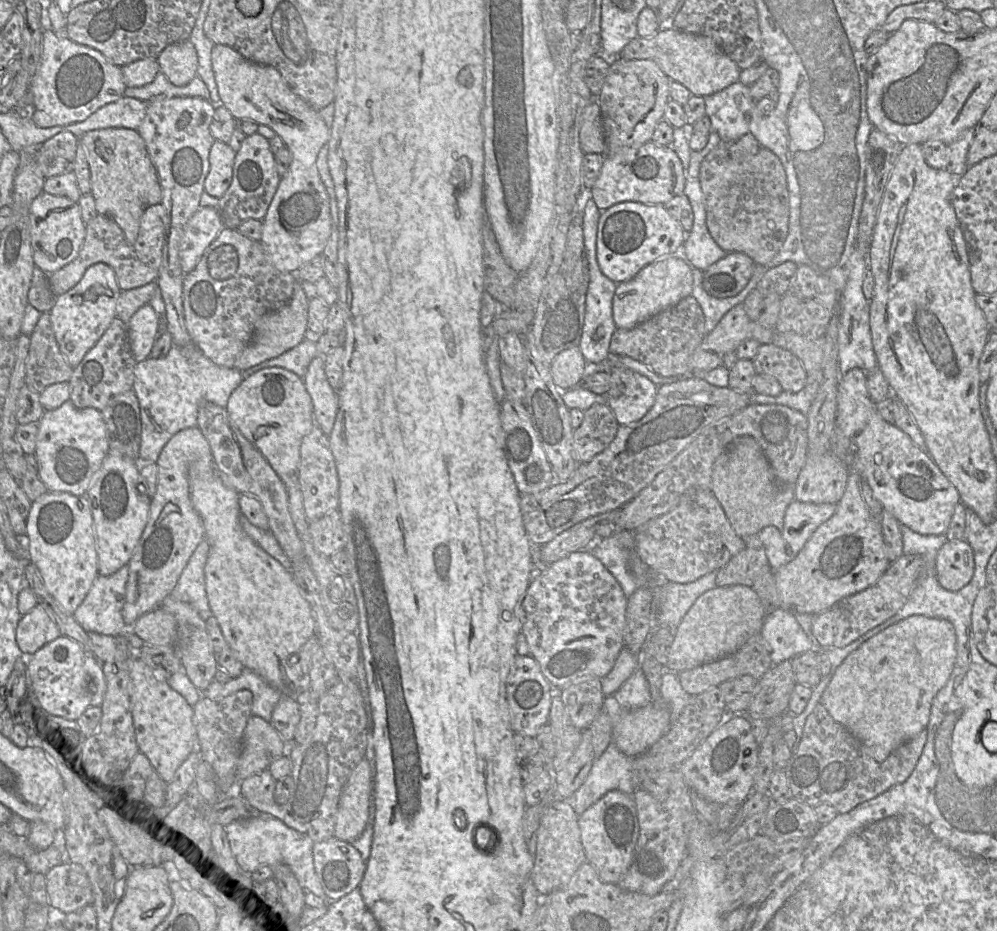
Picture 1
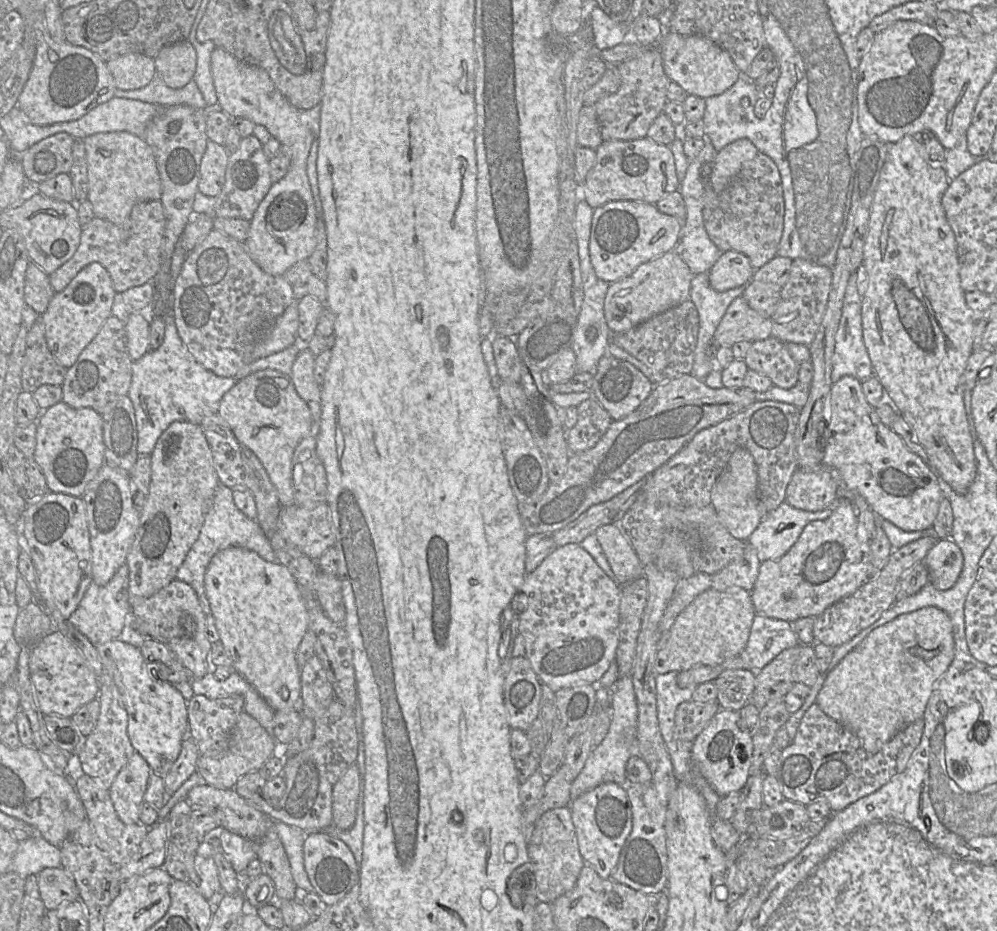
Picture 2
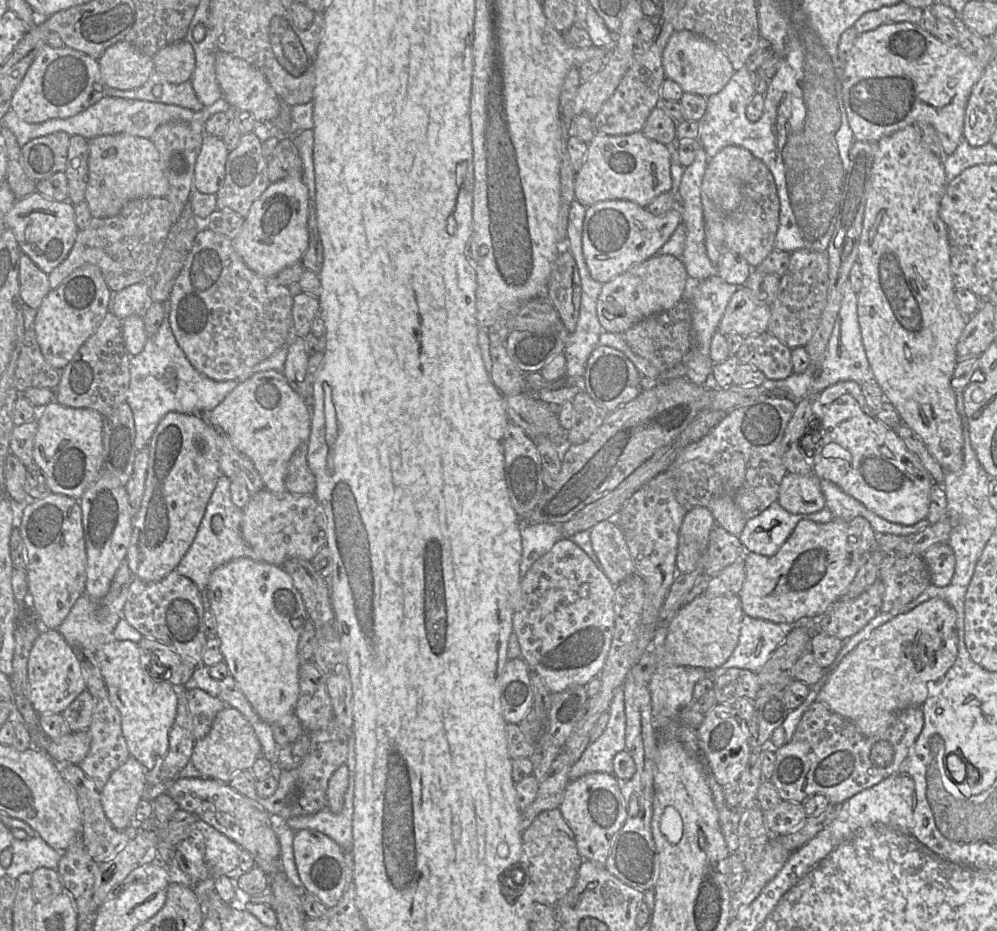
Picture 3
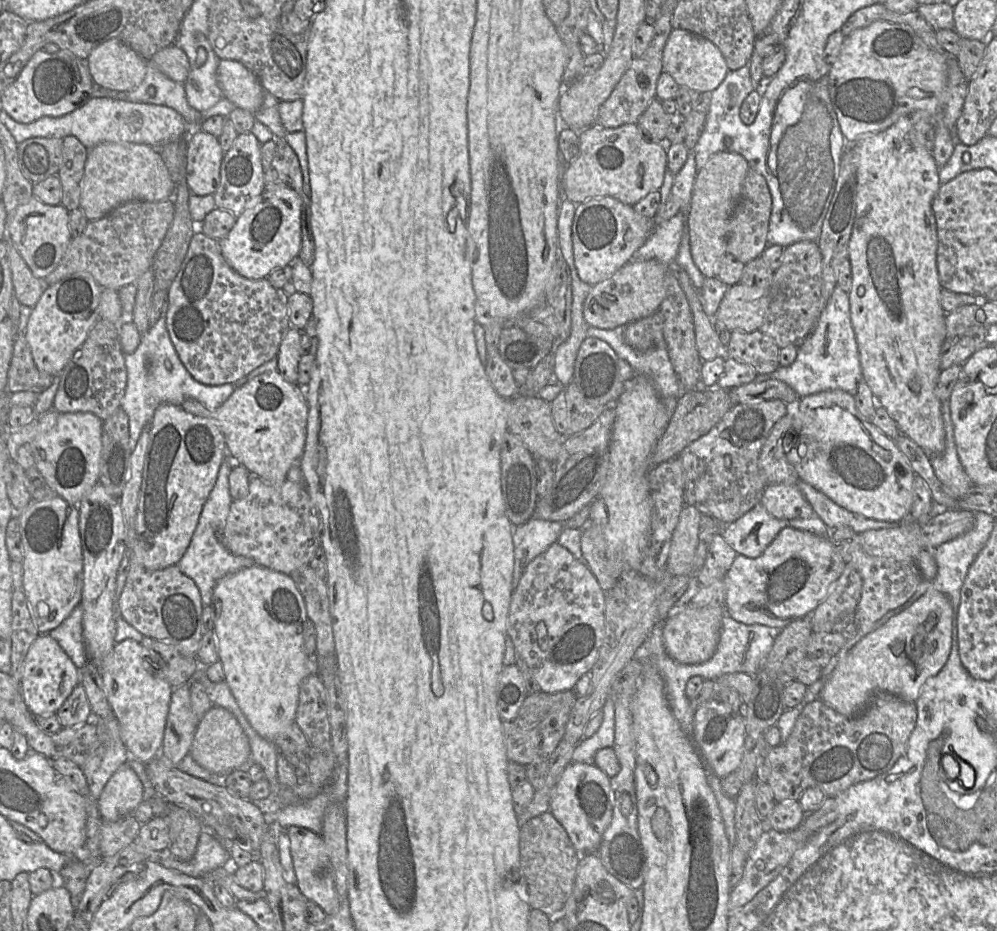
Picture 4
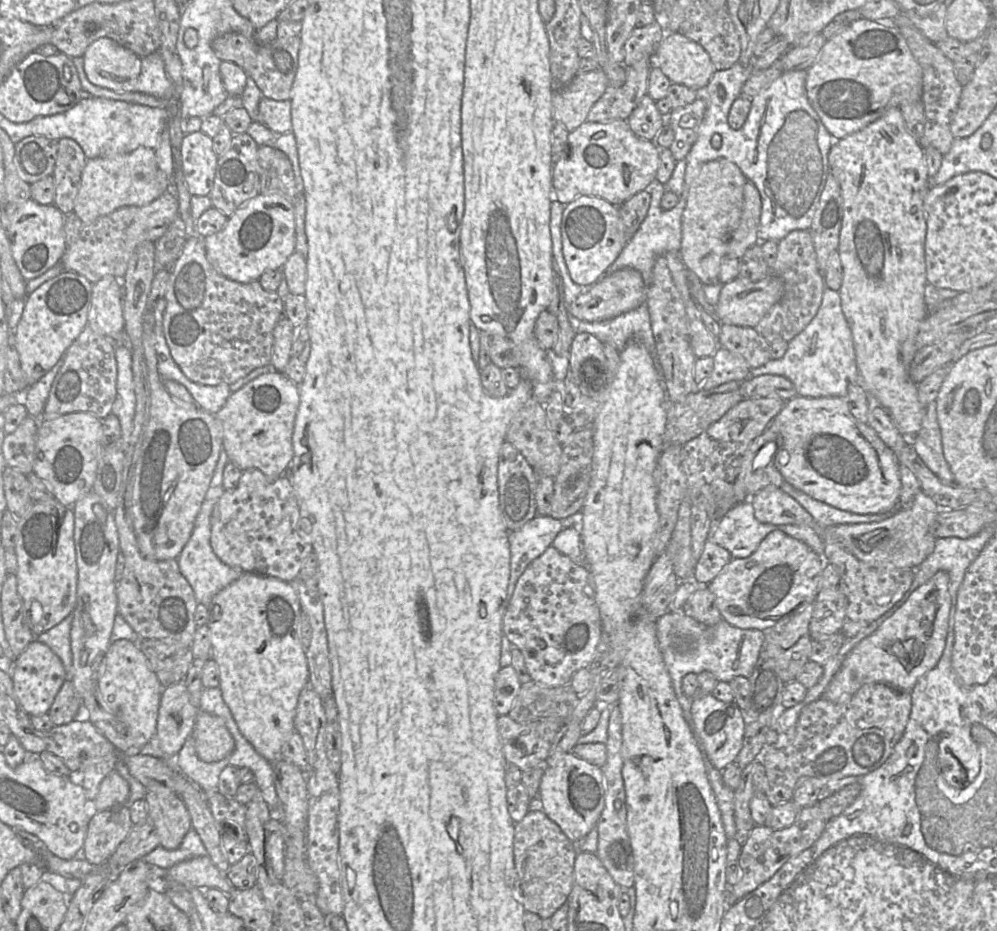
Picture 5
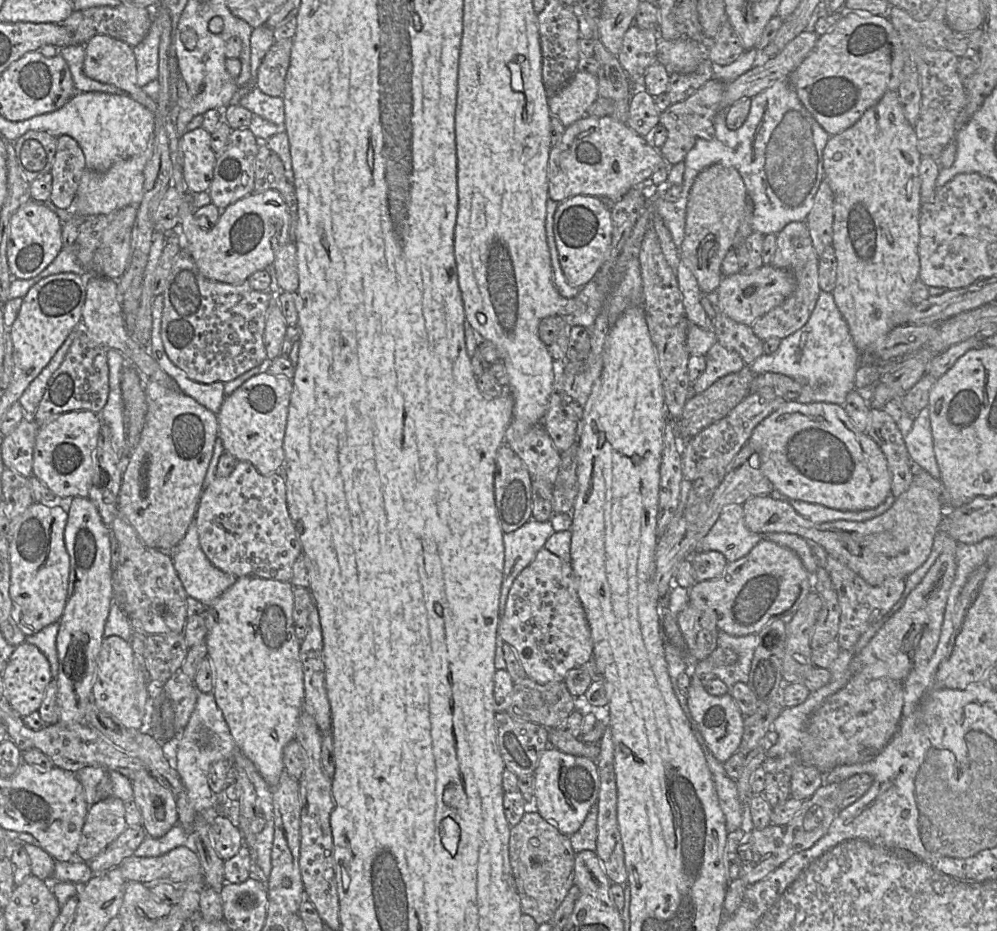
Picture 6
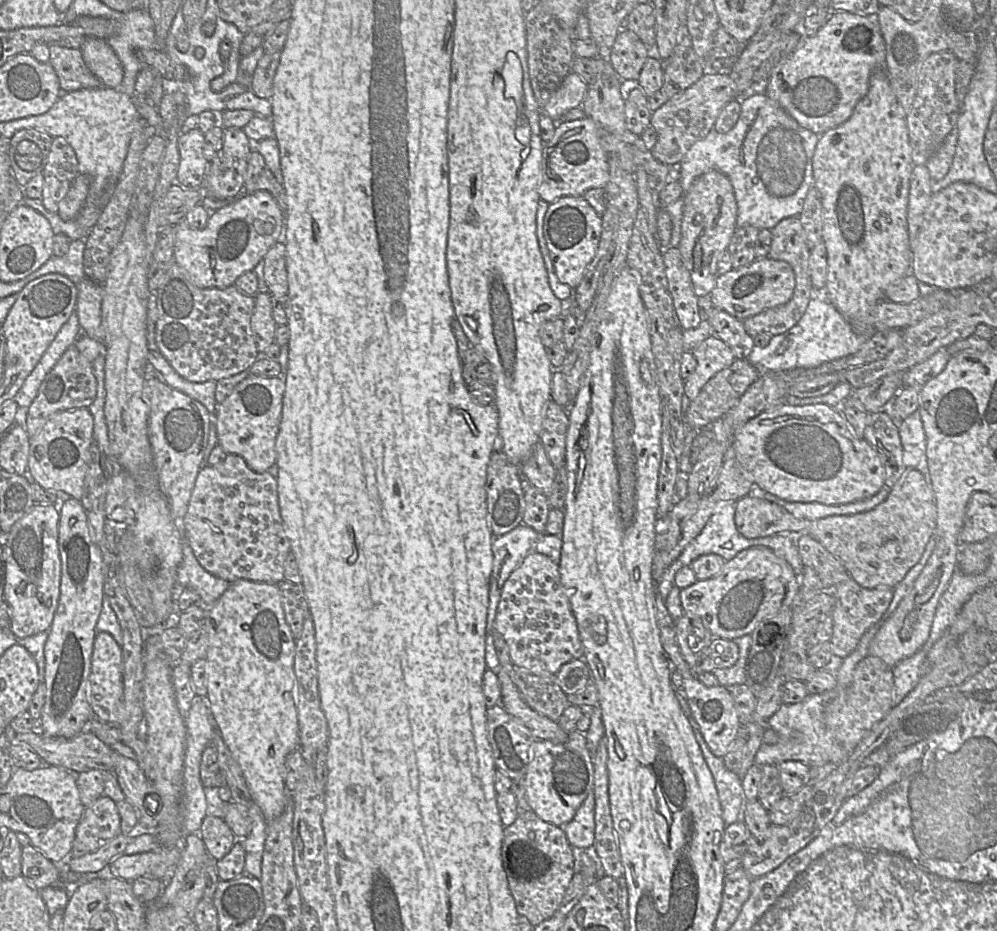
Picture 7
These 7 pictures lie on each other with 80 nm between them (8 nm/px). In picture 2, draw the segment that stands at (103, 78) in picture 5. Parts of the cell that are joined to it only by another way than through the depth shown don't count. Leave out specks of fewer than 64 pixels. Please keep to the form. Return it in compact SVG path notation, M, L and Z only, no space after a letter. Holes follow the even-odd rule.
M139 53L117 57L106 62L106 65L119 90L143 88L156 72L154 59Z

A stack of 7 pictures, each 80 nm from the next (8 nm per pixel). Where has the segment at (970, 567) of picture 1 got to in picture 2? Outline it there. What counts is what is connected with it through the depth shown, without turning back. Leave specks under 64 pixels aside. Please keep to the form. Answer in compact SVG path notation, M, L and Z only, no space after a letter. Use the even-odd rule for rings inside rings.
M950 538L940 539L928 551L924 564L929 572L930 583L939 590L948 590L961 574L963 555Z

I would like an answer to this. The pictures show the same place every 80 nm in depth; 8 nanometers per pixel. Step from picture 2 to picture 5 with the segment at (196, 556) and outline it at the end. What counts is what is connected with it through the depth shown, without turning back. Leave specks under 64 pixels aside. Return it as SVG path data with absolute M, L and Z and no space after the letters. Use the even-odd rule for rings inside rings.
M222 448L205 499L196 517L191 536L176 559L179 570L193 589L197 602L205 606L210 605L212 598L220 590L237 580L243 573L240 569L223 563L216 556L210 544L211 517L220 497L225 492L223 487L223 471L229 461L225 450Z

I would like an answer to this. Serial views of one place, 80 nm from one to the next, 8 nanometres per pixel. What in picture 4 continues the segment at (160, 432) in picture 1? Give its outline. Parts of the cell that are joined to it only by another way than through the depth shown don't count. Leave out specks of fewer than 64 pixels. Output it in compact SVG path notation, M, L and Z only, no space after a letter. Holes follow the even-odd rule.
M168 303L161 309L157 323L141 338L135 352L125 354L127 370L127 385L120 407L129 418L130 448L134 449L143 429L152 421L155 410L162 404L182 406L182 403L192 398L202 403L208 410L218 409L235 391L234 384L205 385L196 381L181 362L170 339L166 316Z

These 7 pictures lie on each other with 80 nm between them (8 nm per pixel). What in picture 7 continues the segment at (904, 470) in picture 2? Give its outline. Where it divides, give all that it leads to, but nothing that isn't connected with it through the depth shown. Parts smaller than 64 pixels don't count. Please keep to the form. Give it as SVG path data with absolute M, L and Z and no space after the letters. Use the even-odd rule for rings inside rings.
M784 403L749 420L734 435L731 450L751 474L754 487L788 502L841 505L875 495L884 486L885 471L876 450L856 437L841 411L825 404L791 406Z

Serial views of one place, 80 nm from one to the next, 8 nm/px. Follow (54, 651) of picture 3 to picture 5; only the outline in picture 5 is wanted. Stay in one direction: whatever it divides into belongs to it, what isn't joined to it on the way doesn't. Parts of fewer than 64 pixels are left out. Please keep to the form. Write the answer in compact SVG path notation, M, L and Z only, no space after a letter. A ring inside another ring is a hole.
M34 640L14 660L10 673L13 690L20 705L30 716L47 714L57 693L68 679L61 659L44 643Z

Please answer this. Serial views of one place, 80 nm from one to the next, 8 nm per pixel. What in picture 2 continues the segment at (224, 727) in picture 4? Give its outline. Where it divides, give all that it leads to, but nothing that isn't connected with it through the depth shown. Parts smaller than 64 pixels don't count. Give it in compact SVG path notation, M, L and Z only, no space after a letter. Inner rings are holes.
M246 712L240 713L237 722L233 727L228 743L228 749L226 753L221 758L211 758L207 756L200 755L197 760L197 772L203 778L205 783L219 788L219 789L234 789L237 781L245 774L252 771L258 771L264 763L274 756L275 752L278 754L282 753L282 745L278 748L278 743L275 737L269 734L252 716L248 715Z

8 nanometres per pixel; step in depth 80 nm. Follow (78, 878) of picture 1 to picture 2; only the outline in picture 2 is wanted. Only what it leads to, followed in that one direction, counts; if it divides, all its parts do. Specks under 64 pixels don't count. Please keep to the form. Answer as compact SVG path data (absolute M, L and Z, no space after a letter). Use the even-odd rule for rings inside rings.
M62 867L45 868L37 874L37 883L47 910L79 899L79 891L73 877Z

